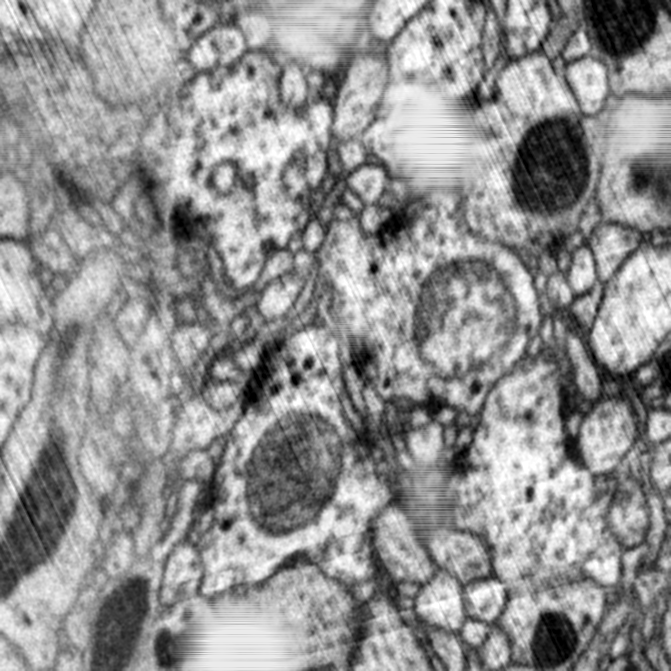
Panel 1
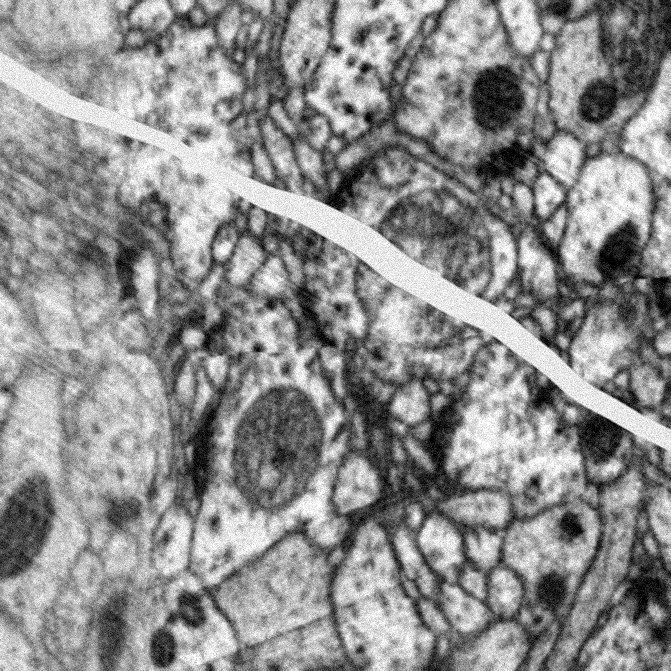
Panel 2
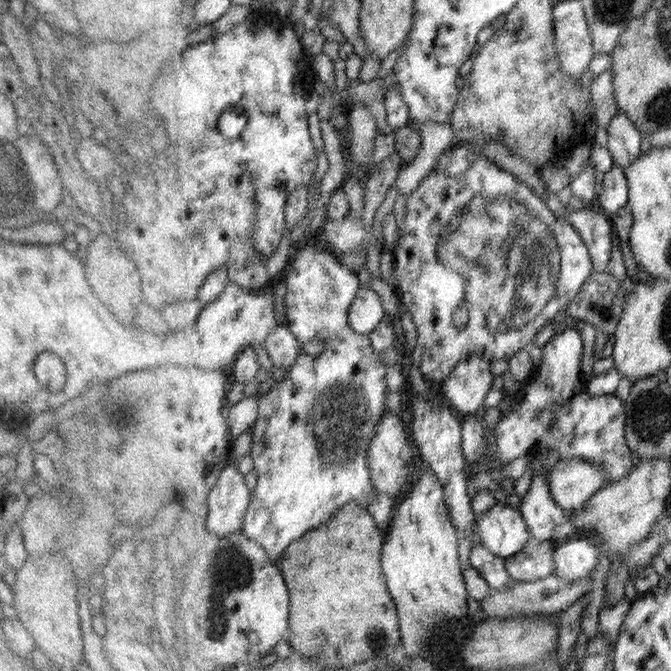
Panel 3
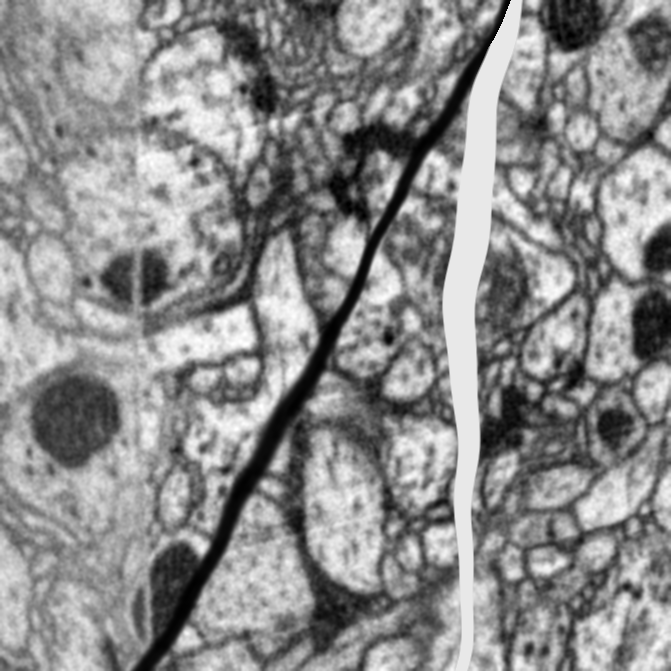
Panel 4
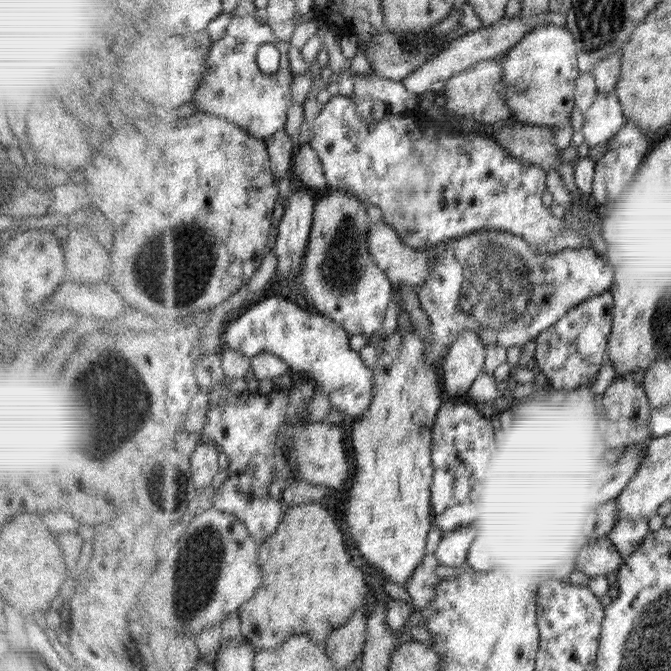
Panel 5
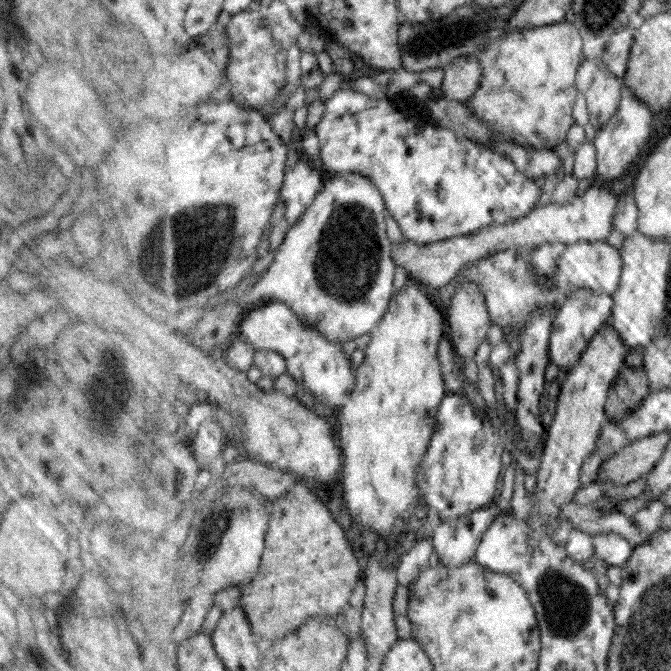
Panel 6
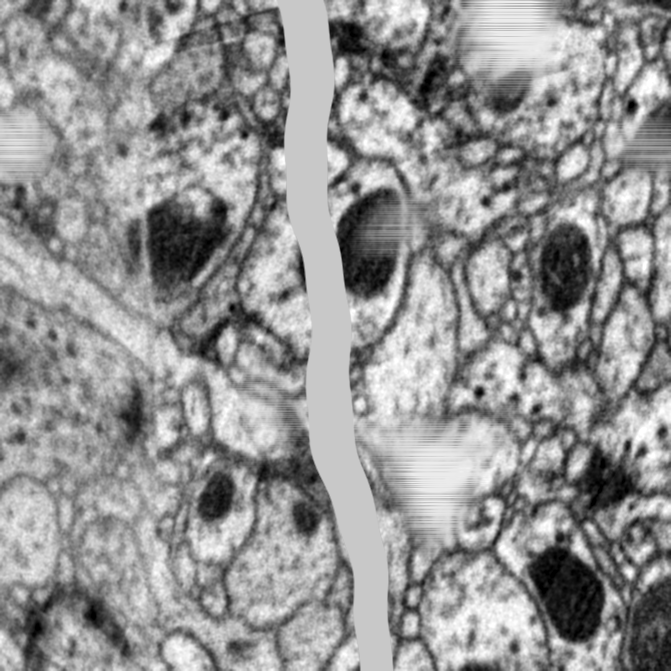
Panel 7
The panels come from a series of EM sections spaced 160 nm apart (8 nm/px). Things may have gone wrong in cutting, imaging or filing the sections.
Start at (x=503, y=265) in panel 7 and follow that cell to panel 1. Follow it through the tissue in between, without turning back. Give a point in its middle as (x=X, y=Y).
(x=426, y=445)

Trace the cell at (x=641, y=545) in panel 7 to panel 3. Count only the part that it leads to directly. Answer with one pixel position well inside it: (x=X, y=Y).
(x=574, y=558)

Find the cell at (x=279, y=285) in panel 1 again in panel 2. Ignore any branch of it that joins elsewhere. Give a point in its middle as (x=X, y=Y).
(x=250, y=256)

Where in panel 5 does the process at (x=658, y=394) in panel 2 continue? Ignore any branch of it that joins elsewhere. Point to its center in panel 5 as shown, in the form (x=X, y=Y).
(x=666, y=380)

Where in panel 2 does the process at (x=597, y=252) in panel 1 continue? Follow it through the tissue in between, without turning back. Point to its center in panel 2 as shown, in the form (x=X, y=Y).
(x=566, y=155)

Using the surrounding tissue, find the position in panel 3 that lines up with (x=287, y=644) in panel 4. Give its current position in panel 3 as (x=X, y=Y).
(x=369, y=636)

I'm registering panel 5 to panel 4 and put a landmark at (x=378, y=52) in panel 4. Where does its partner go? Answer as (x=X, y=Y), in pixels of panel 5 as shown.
(x=404, y=50)

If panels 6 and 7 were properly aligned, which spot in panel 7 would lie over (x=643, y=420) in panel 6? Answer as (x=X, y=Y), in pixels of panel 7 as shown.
(x=667, y=417)

